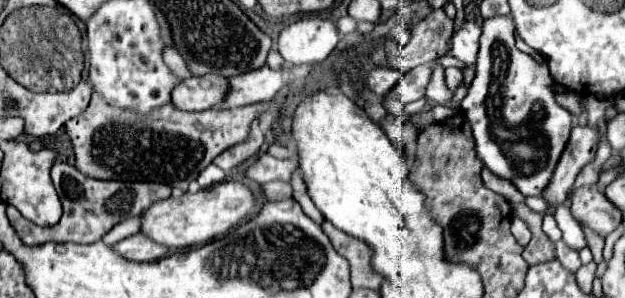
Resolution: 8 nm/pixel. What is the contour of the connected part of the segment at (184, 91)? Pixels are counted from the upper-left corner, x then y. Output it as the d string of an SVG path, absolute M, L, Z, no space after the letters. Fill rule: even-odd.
M217 74L191 76L173 88L171 104L179 110L209 110L219 106L227 90L227 80Z

